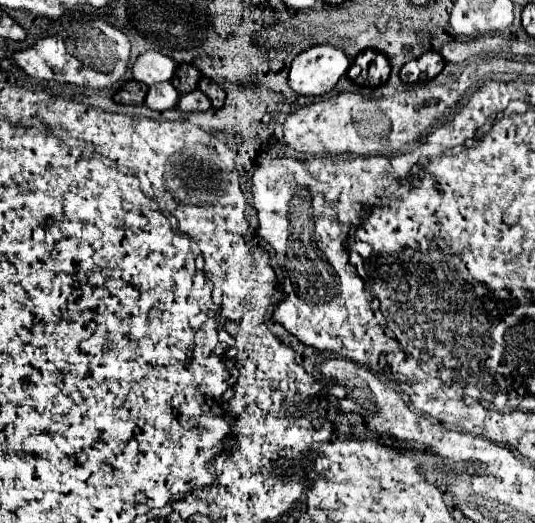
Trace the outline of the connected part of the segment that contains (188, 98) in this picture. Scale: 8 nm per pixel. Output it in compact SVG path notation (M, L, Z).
M195 90L195 92L181 94L175 108L179 108L181 112L205 112L211 108L211 104L209 104L209 98L201 90Z

